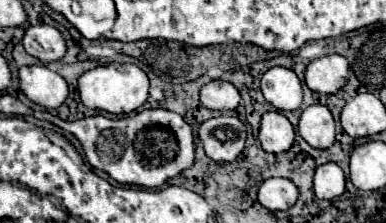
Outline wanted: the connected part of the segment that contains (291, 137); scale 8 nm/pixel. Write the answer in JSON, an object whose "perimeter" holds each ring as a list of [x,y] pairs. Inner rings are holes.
{"perimeter":[[[271,111],[271,113],[265,113],[261,119],[259,141],[263,149],[269,153],[283,153],[291,149],[295,141],[295,129],[283,113]]]}

